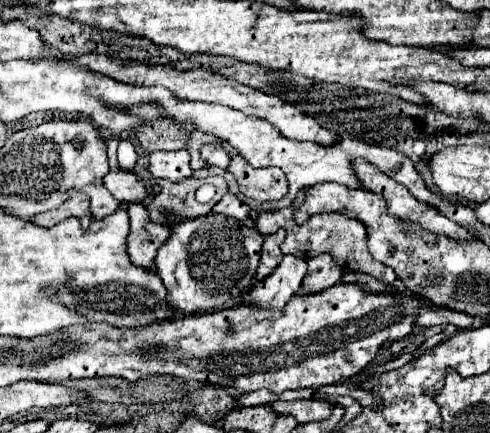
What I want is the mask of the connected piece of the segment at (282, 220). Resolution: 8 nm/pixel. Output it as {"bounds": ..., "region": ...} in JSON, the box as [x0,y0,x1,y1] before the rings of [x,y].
{"bounds":[256,190,398,284],"region":[[[300,190],[296,194],[296,200],[292,202],[292,206],[284,208],[284,210],[278,210],[278,212],[262,212],[258,216],[258,224],[256,224],[256,230],[264,232],[276,232],[280,226],[286,228],[286,240],[282,244],[282,252],[284,254],[298,254],[298,256],[304,256],[304,258],[312,258],[316,254],[322,254],[322,252],[328,252],[332,254],[332,258],[346,270],[352,270],[352,272],[362,272],[362,274],[368,274],[368,276],[374,276],[376,280],[382,280],[384,284],[394,284],[398,282],[398,276],[394,276],[394,270],[392,268],[386,268],[384,264],[378,264],[370,252],[368,252],[368,244],[366,244],[366,228],[360,220],[354,220],[354,218],[348,218],[344,216],[342,212],[330,212],[330,214],[314,214],[308,218],[308,222],[304,224],[296,224],[294,218],[292,218],[292,212],[298,204],[302,204],[304,196],[306,196],[308,190]]]}

